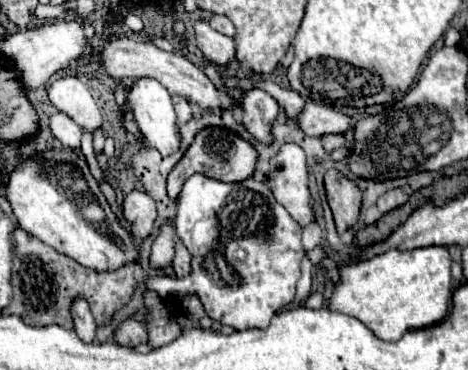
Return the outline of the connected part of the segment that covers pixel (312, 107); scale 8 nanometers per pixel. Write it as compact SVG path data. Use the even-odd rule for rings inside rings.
M315 101L305 103L305 107L297 115L297 123L299 129L311 137L321 137L325 133L339 135L351 127L351 119L345 113L335 111L331 105Z

